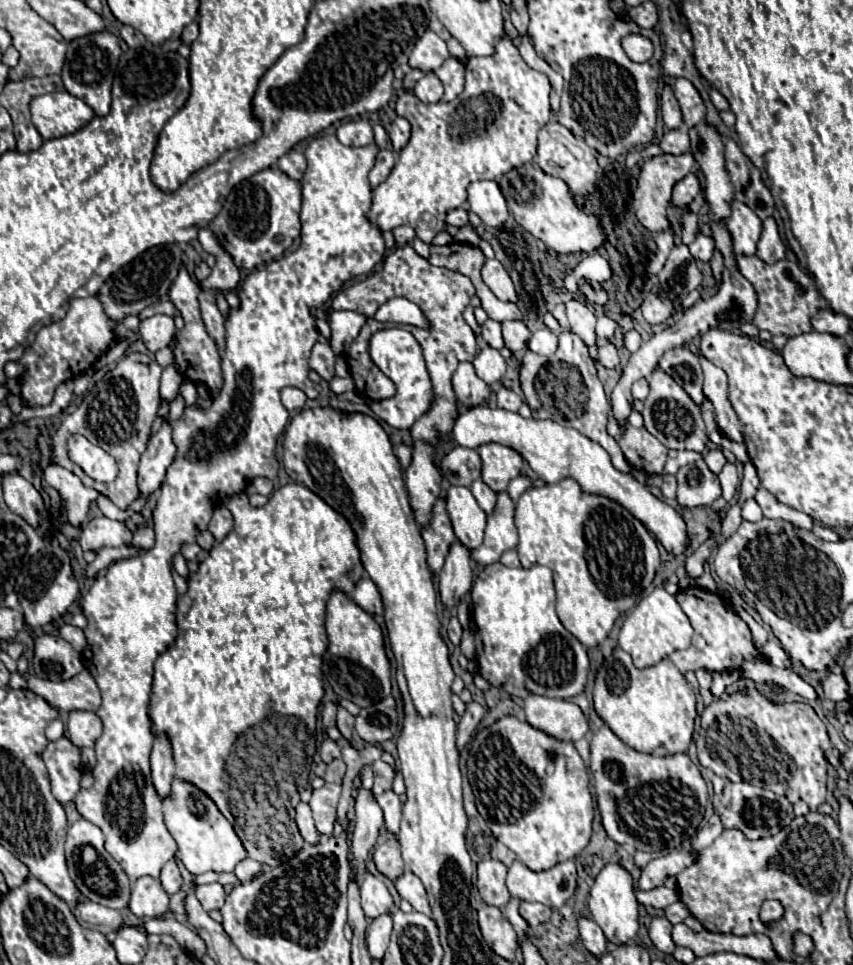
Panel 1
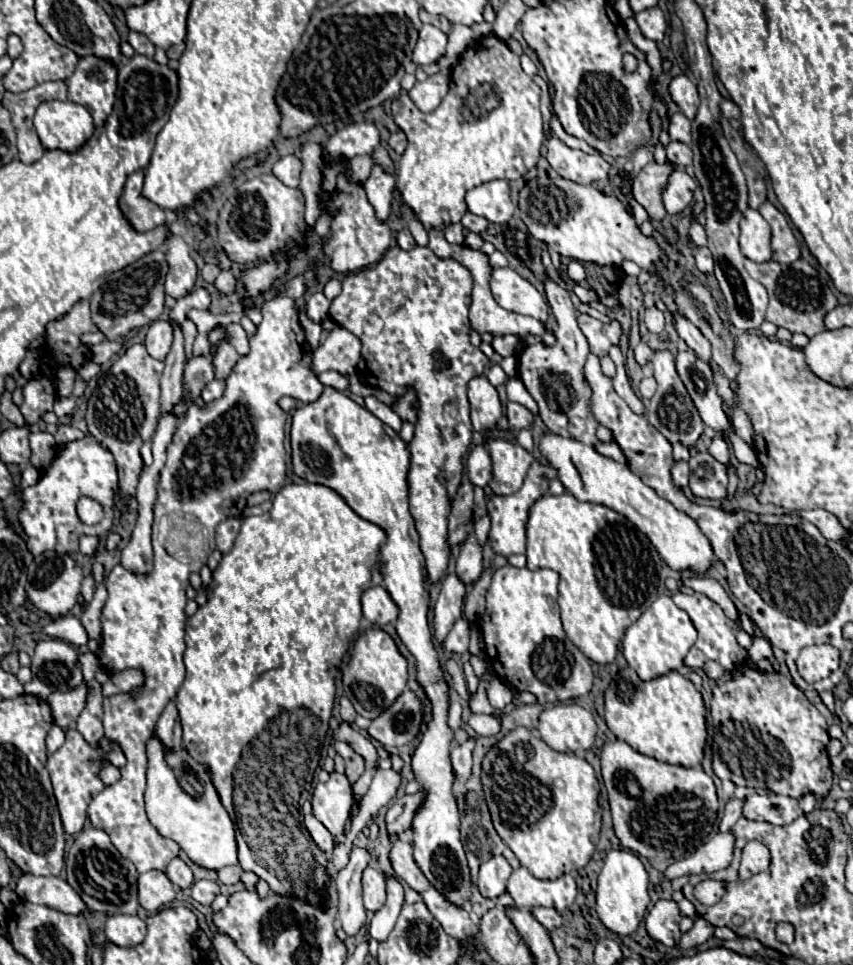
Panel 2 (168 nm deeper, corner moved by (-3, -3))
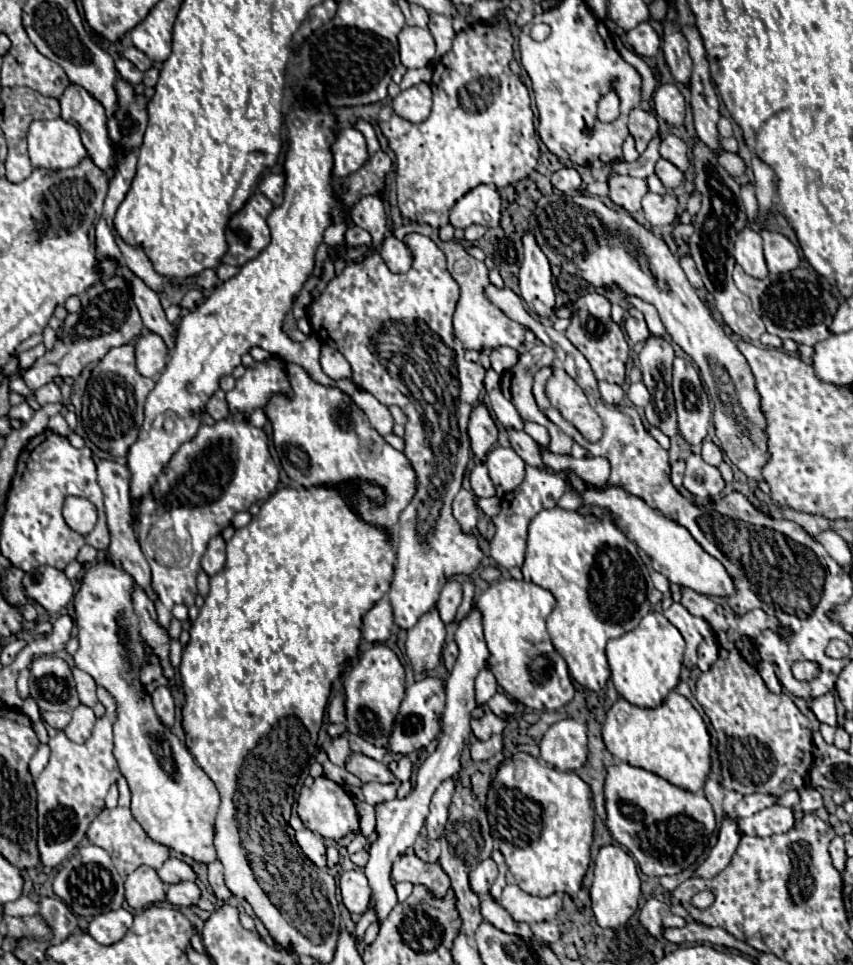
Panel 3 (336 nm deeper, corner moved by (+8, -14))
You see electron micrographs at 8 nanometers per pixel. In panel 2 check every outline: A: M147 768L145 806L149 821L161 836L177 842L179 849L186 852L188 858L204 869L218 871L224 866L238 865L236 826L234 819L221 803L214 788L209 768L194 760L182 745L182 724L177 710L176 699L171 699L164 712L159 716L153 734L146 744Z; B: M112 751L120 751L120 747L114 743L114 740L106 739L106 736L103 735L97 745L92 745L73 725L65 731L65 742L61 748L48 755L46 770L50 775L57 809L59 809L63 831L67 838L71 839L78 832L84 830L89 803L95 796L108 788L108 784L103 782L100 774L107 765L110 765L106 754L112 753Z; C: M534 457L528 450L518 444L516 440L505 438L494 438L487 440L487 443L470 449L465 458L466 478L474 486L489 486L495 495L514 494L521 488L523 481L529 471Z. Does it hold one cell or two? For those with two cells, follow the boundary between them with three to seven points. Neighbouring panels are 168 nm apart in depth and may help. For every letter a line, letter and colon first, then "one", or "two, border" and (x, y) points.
A: two, border (153, 731), (167, 750), (175, 750), (182, 746)
B: one
C: two, border (486, 443), (492, 468), (492, 477), (488, 484)

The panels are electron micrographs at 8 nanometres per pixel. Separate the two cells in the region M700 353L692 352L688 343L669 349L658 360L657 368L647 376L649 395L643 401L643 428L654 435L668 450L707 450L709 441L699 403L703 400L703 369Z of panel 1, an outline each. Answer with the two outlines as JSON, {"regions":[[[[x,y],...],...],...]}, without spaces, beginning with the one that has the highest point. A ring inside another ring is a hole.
{"regions":[[[[688,343],[669,349],[658,360],[657,368],[670,375],[694,403],[703,400],[703,369],[699,361],[700,353],[692,352]]],[[[655,368],[647,376],[649,395],[643,401],[643,428],[654,435],[668,450],[697,451],[701,454],[707,450],[709,441],[699,404],[694,403],[688,393],[662,370]]]]}

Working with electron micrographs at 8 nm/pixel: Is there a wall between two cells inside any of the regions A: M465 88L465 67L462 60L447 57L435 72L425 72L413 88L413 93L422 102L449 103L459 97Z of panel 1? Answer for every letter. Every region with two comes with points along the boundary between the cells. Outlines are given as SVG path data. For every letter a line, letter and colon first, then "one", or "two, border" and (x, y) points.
A: two, border (435, 72), (443, 89), (439, 101)

